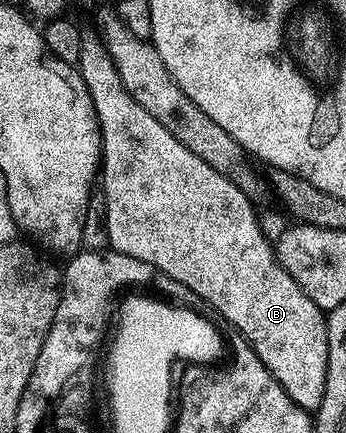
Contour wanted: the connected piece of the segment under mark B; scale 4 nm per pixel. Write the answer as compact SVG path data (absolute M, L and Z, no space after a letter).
M97 33L85 35L76 69L80 72L86 87L90 89L92 104L96 108L96 120L102 133L100 189L106 194L109 249L115 250L117 254L132 256L136 260L144 260L144 264L152 264L155 272L166 274L172 280L184 284L184 288L188 288L195 299L197 297L203 298L224 321L234 325L233 329L242 335L245 342L256 352L256 356L260 356L264 368L268 368L268 372L278 381L280 388L284 388L284 392L288 392L288 396L298 407L307 412L313 412L316 408L320 408L320 399L324 396L324 376L328 372L326 314L312 300L308 300L308 296L302 291L300 284L296 284L296 280L292 280L292 276L288 276L286 269L278 263L275 243L270 242L264 236L258 223L259 211L256 209L255 203L251 202L248 196L244 196L244 192L240 192L240 188L236 188L236 184L232 184L232 180L220 176L220 172L216 172L216 168L204 164L204 160L200 160L200 156L188 152L188 148L184 148L184 144L180 144L180 140L176 140L176 136L172 136L172 132L168 132L168 128L164 128L164 124L159 124L149 112L144 112L144 108L140 108L140 104L136 104L136 100L132 100L132 96L128 96L128 88L124 88L124 84L120 80L120 72L116 72L116 64L112 64L112 58L108 56L108 52Z

